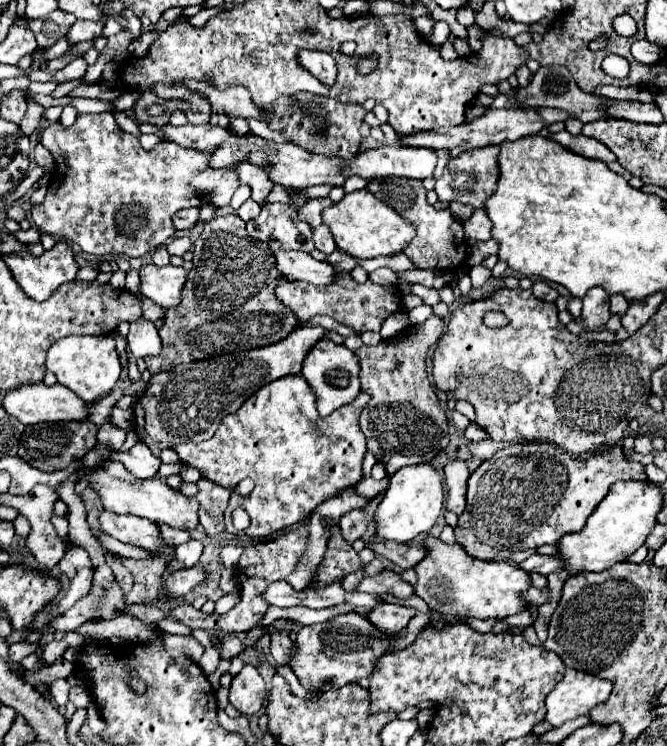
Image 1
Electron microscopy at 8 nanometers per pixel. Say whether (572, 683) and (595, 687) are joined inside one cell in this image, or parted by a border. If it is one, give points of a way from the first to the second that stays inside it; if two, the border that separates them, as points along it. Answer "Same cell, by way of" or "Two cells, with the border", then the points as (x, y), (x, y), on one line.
Same cell, by way of (584, 688)

